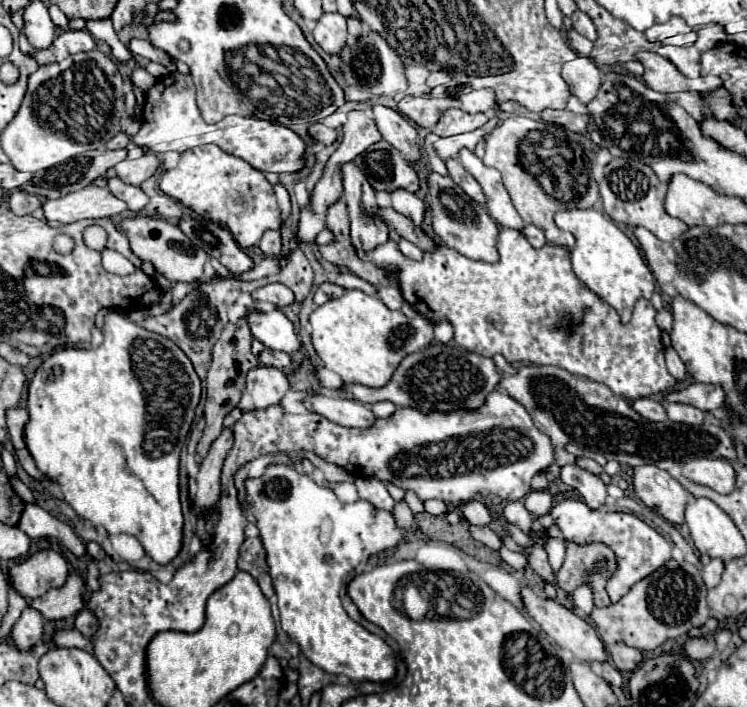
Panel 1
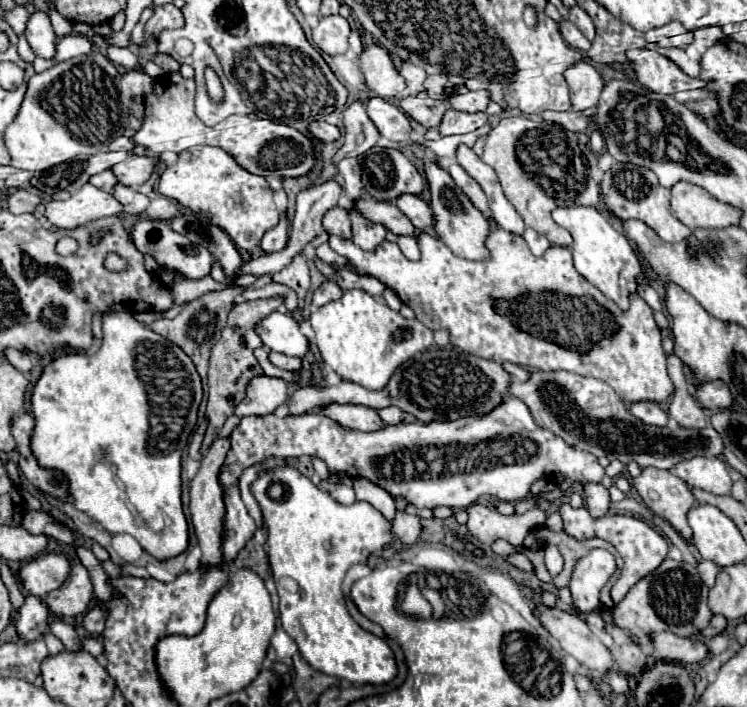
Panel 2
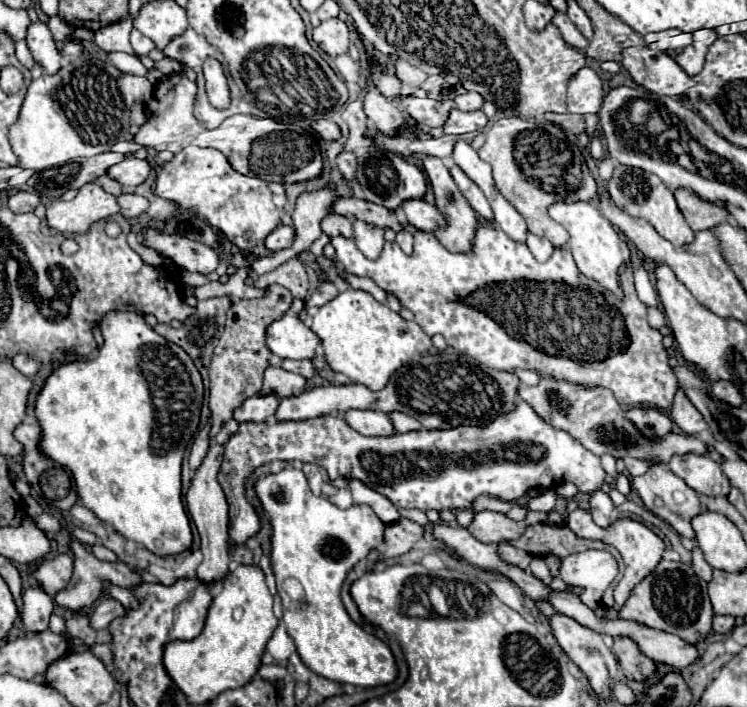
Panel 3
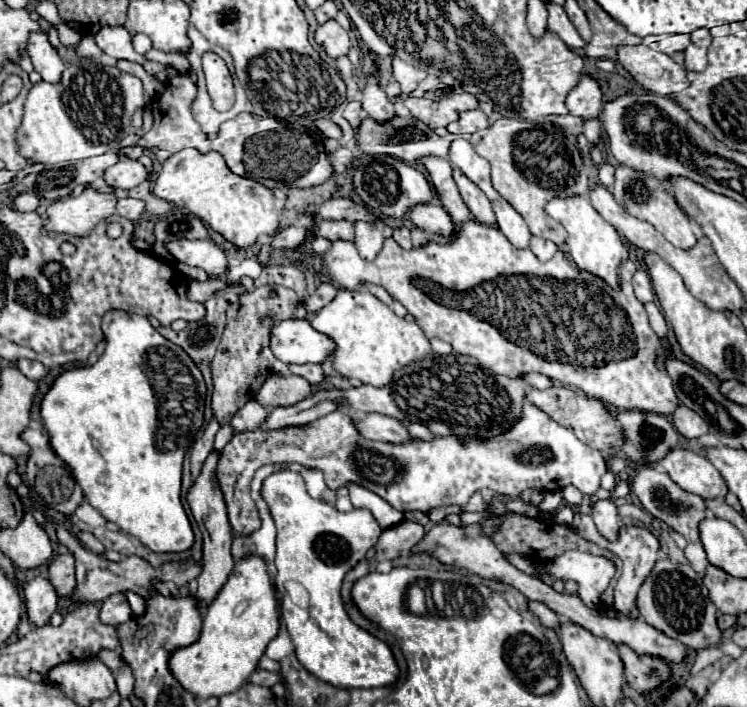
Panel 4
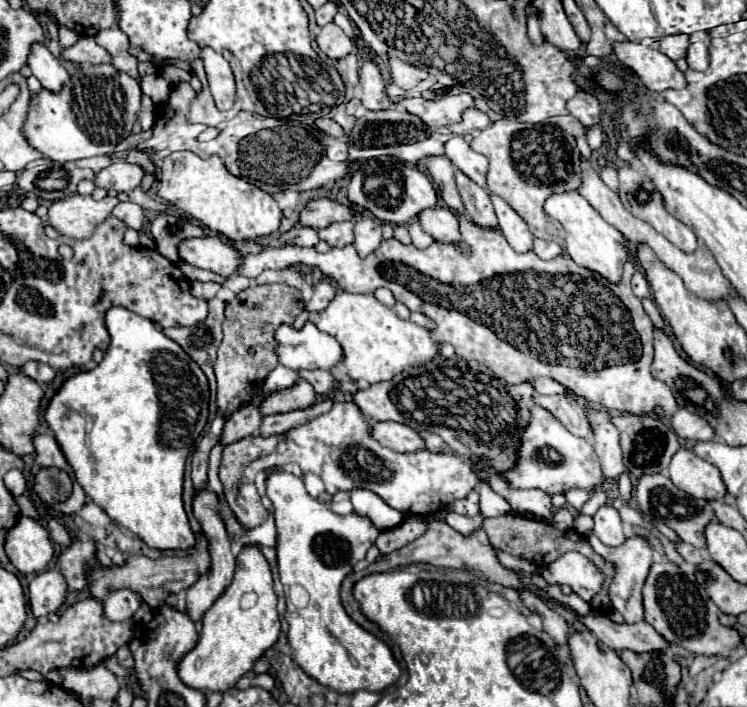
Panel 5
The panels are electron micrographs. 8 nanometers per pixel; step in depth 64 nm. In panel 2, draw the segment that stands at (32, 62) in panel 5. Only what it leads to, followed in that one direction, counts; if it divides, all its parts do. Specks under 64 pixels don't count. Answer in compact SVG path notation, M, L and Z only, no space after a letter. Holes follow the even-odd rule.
M34 12L26 24L26 40L34 54L40 58L54 58L56 54L56 34L52 30L50 18L44 12Z

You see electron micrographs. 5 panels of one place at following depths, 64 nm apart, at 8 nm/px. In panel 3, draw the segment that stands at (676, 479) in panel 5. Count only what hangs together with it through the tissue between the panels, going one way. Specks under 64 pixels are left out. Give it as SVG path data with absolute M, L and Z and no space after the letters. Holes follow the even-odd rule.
M684 454L684 456L672 456L666 466L686 482L694 492L704 496L728 496L730 482L724 476L718 462L714 462L710 456L698 456L698 454ZM624 458L624 464L626 464L626 468L628 468L628 472L630 472L632 476L638 476L638 474L642 474L646 468L650 468L652 464L658 464L658 462L642 462L642 460L634 460L634 458Z

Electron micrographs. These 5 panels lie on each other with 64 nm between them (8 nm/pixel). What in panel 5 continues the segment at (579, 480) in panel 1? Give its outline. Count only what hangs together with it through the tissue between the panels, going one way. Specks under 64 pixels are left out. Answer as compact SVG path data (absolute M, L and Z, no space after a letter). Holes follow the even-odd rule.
M602 506L594 516L594 534L606 546L622 546L626 536L622 532L622 520L616 508Z

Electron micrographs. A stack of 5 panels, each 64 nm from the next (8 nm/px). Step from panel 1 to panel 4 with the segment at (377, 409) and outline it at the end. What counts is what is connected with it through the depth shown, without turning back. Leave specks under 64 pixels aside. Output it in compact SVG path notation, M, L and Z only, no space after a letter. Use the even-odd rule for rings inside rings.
M408 424L408 430L416 440L434 440L436 436L424 424Z

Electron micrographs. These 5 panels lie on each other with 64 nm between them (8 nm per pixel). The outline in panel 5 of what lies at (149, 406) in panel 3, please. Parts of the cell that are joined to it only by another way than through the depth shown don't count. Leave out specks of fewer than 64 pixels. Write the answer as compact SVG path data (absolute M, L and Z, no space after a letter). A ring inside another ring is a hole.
M114 306L106 312L106 328L112 342L104 360L94 370L80 372L62 384L48 404L46 422L56 434L56 440L86 496L102 506L114 522L138 534L152 548L192 548L194 534L184 512L182 482L186 458L208 422L208 380L180 344L170 340L150 320Z

